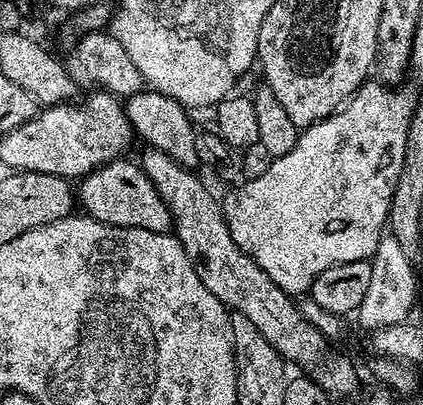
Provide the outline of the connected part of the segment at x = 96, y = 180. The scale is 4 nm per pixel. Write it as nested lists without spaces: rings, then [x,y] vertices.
[[[130,158],[114,160],[81,177],[76,200],[85,215],[105,224],[153,232],[170,232],[172,228],[168,206],[160,198],[156,186],[152,186],[146,171],[135,161],[133,164]]]

